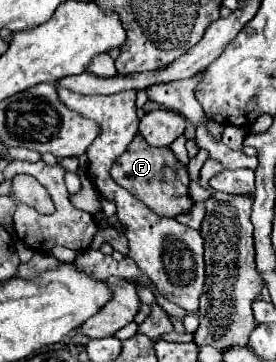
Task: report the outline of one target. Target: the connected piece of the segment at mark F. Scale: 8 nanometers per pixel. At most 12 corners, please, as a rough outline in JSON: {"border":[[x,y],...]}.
{"border":[[141,135],[111,177],[161,217],[193,209],[187,165]]}

